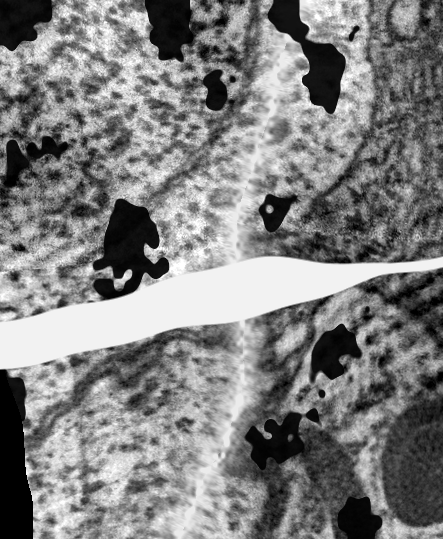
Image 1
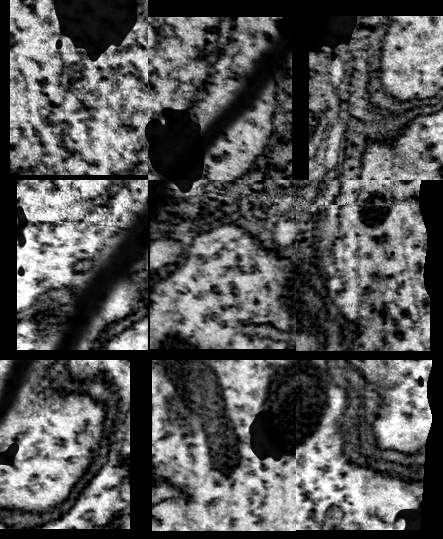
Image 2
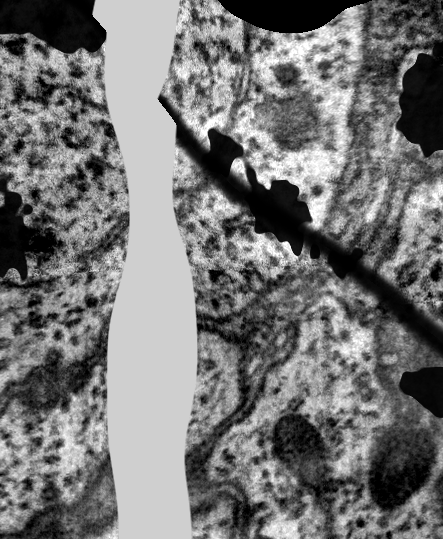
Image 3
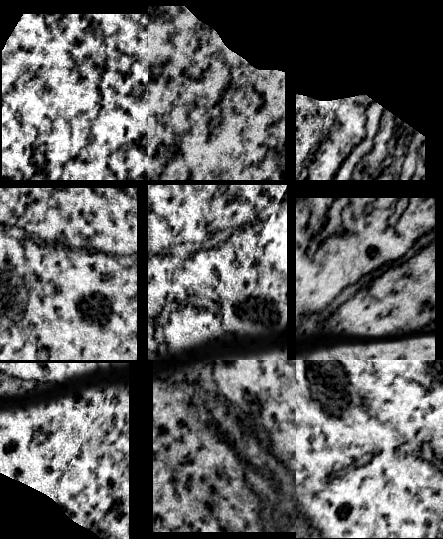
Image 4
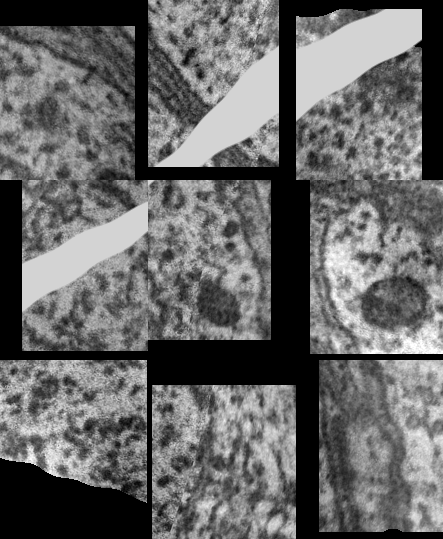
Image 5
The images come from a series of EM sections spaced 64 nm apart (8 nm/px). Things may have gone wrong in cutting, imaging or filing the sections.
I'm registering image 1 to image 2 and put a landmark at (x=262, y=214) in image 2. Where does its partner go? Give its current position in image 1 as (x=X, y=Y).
(x=359, y=251)

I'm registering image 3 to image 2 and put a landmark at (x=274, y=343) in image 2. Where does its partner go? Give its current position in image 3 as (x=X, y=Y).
(x=379, y=407)

